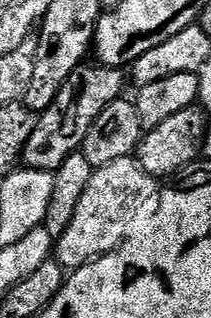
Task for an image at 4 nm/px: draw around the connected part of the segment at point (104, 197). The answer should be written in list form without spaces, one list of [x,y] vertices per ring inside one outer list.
[[[135,157],[114,160],[114,164],[95,167],[90,176],[90,184],[86,184],[86,192],[82,192],[82,200],[78,200],[78,208],[74,208],[74,216],[70,220],[70,224],[64,229],[62,236],[55,239],[55,261],[59,262],[65,271],[71,272],[83,266],[89,266],[103,254],[117,250],[133,229],[134,223],[132,221],[139,216],[140,209],[148,201],[151,203],[157,197],[157,194],[158,179],[146,173]]]

